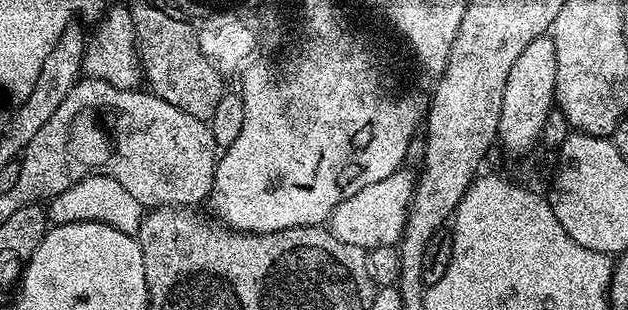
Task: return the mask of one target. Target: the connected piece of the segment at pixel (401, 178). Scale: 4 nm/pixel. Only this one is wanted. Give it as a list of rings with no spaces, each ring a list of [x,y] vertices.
[[[402,169],[393,171],[391,177],[377,179],[375,185],[361,187],[355,197],[347,197],[332,211],[327,220],[328,230],[339,237],[339,241],[347,241],[349,245],[366,249],[400,244],[405,234],[405,222],[409,219],[414,186],[414,172]]]

